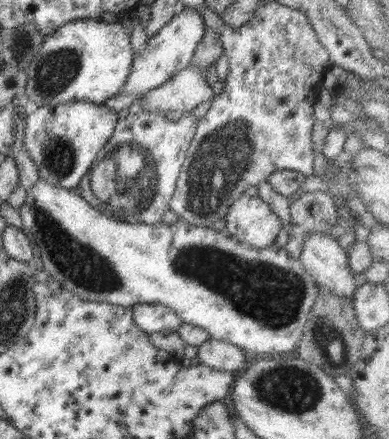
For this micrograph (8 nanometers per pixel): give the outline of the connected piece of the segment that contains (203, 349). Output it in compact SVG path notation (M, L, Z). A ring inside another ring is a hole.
M208 338L198 346L197 357L202 365L238 374L249 364L242 350L233 343Z

